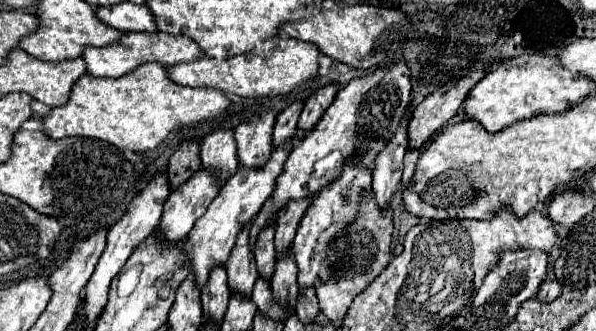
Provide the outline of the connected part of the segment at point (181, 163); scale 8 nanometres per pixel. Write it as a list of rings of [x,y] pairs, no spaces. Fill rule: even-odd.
[[[184,141],[180,143],[168,163],[168,177],[172,187],[176,189],[178,185],[182,185],[184,181],[188,181],[188,177],[194,173],[194,169],[200,169],[202,161],[200,161],[200,143],[198,141]]]

